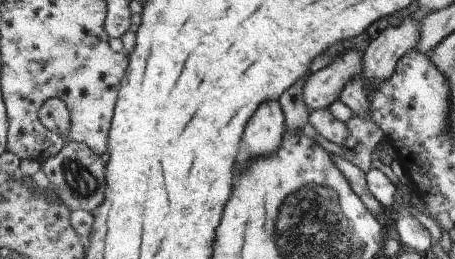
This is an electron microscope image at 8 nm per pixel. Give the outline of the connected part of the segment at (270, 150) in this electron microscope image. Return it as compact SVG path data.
M278 102L260 104L244 126L240 136L236 164L242 171L253 159L276 153L285 130L284 118Z

